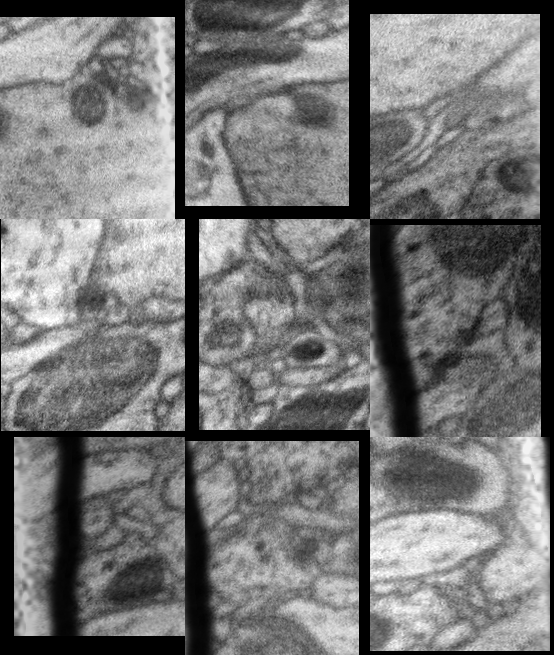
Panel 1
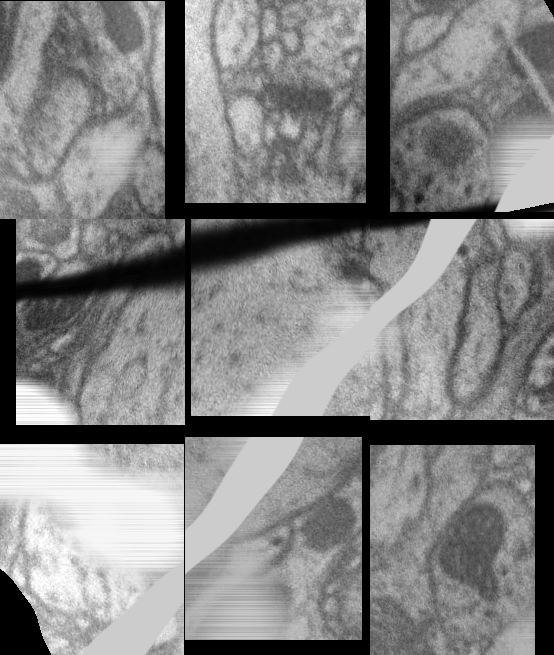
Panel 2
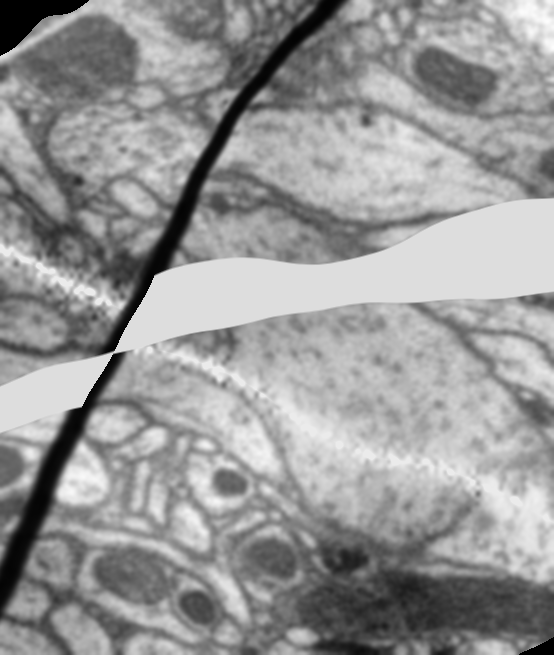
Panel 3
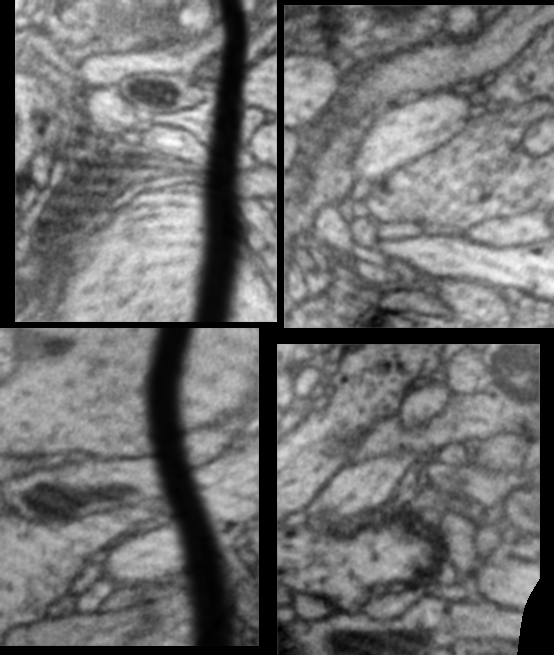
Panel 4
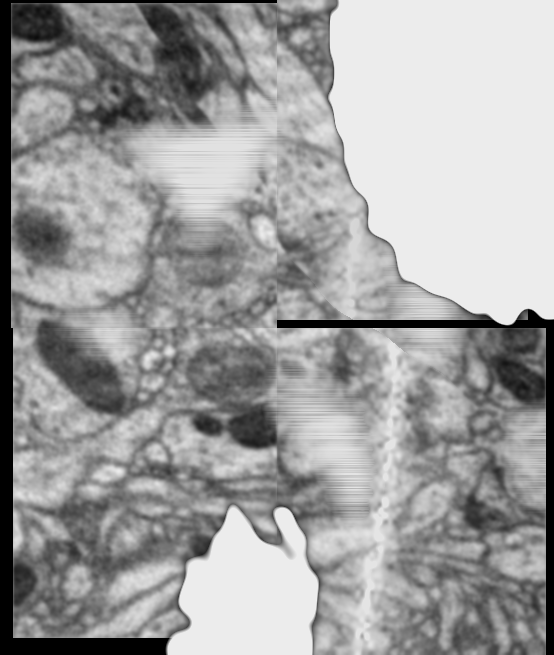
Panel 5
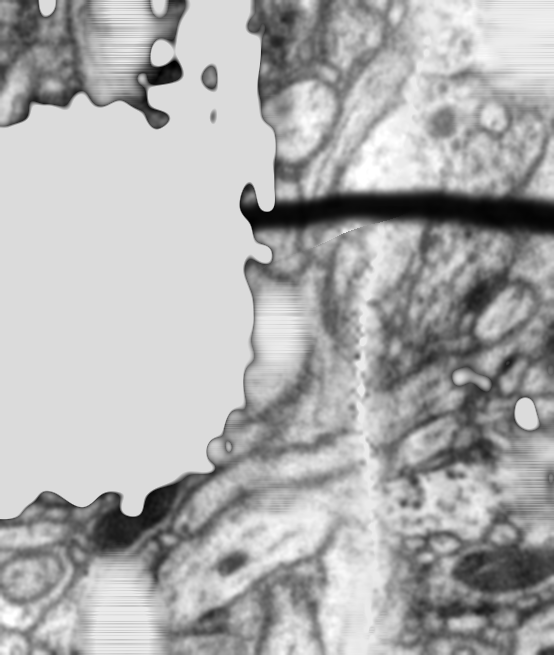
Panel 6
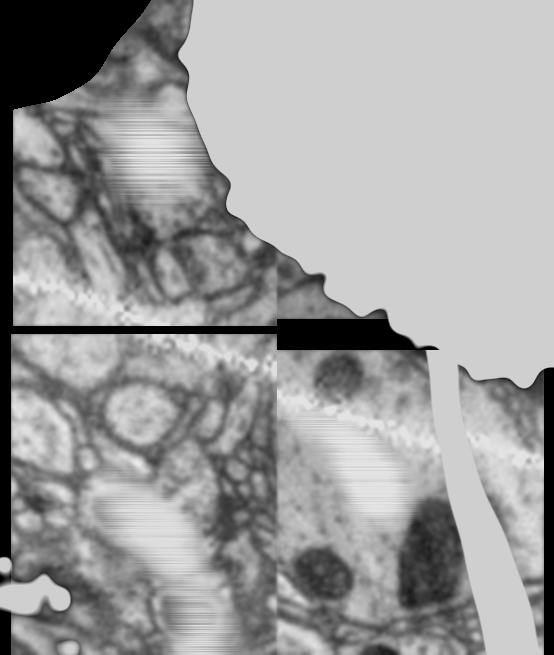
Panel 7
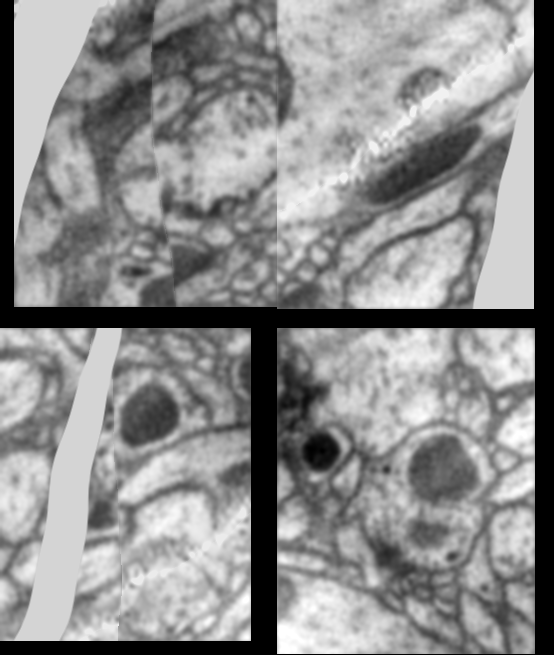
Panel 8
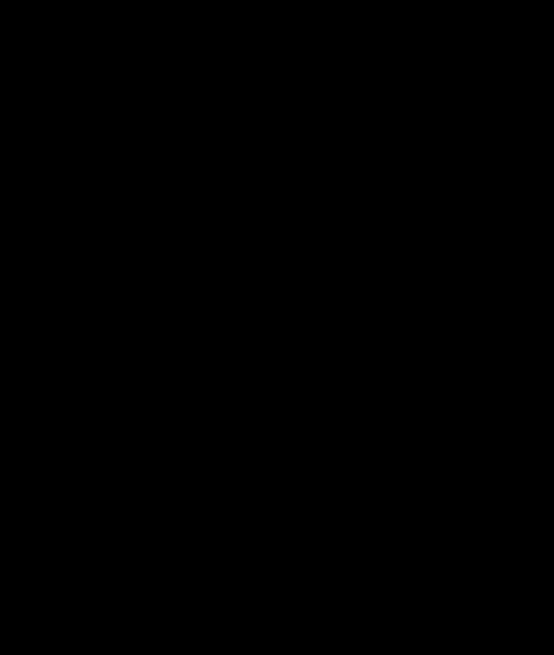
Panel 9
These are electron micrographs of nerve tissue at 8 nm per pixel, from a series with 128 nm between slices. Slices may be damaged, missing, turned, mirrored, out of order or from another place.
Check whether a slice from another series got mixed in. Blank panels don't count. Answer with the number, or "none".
5

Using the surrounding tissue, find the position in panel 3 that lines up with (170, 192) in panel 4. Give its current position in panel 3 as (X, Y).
(315, 543)

